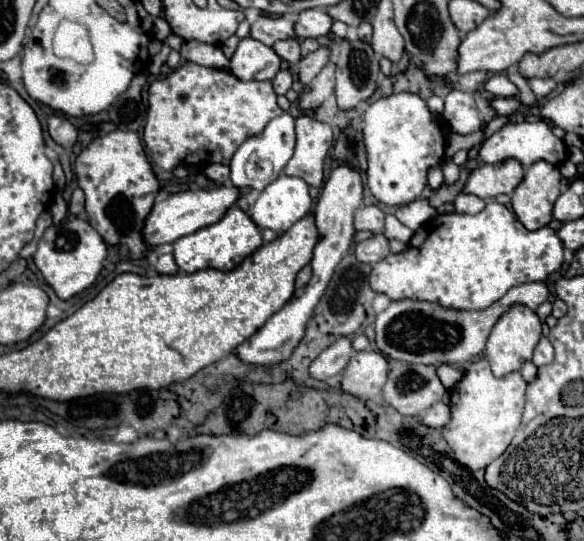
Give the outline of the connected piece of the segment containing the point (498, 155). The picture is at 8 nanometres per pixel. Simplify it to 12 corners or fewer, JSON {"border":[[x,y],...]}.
{"border":[[543,120],[505,124],[479,150],[487,164],[555,166],[567,146]]}

